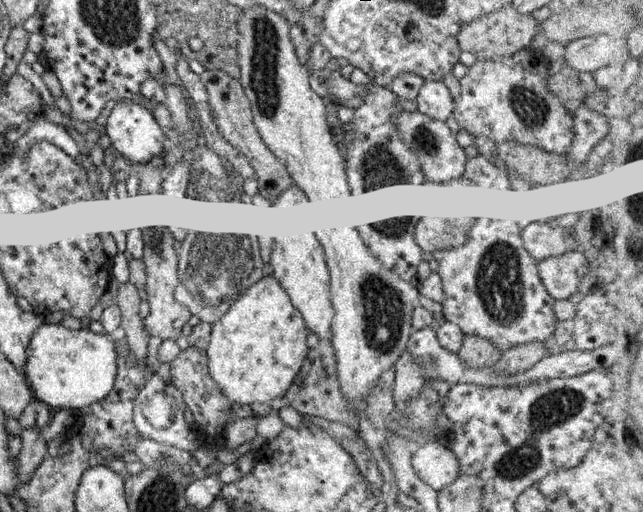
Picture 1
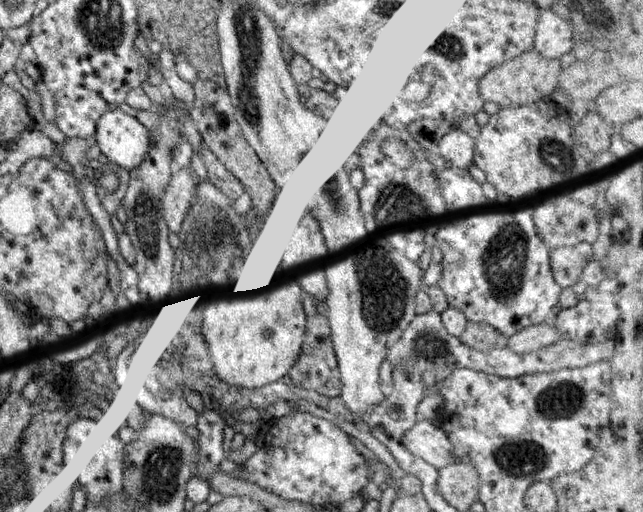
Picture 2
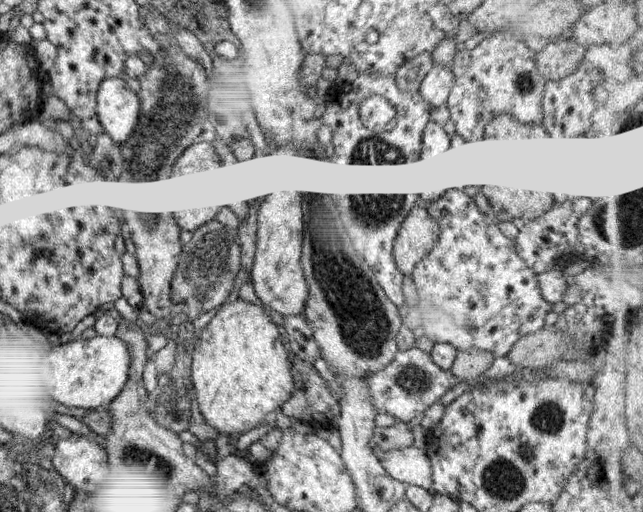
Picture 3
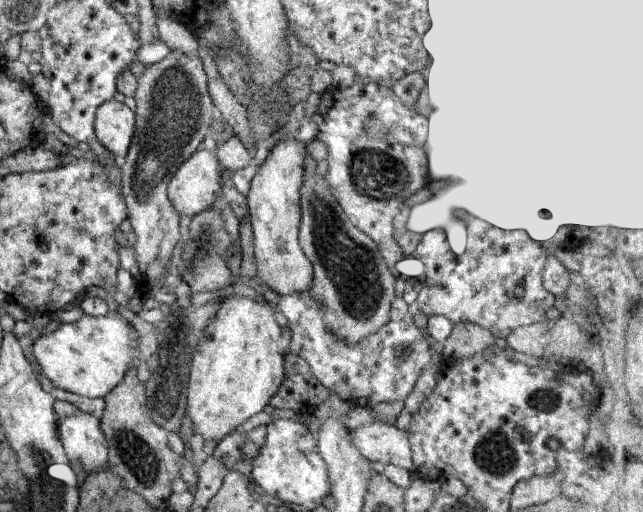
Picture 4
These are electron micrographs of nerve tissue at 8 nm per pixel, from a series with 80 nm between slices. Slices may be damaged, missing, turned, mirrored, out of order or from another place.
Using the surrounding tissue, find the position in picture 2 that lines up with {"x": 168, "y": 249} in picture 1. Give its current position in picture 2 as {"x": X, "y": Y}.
{"x": 162, "y": 247}

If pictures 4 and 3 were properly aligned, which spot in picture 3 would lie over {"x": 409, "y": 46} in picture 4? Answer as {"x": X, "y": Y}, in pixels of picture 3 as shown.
{"x": 418, "y": 24}

